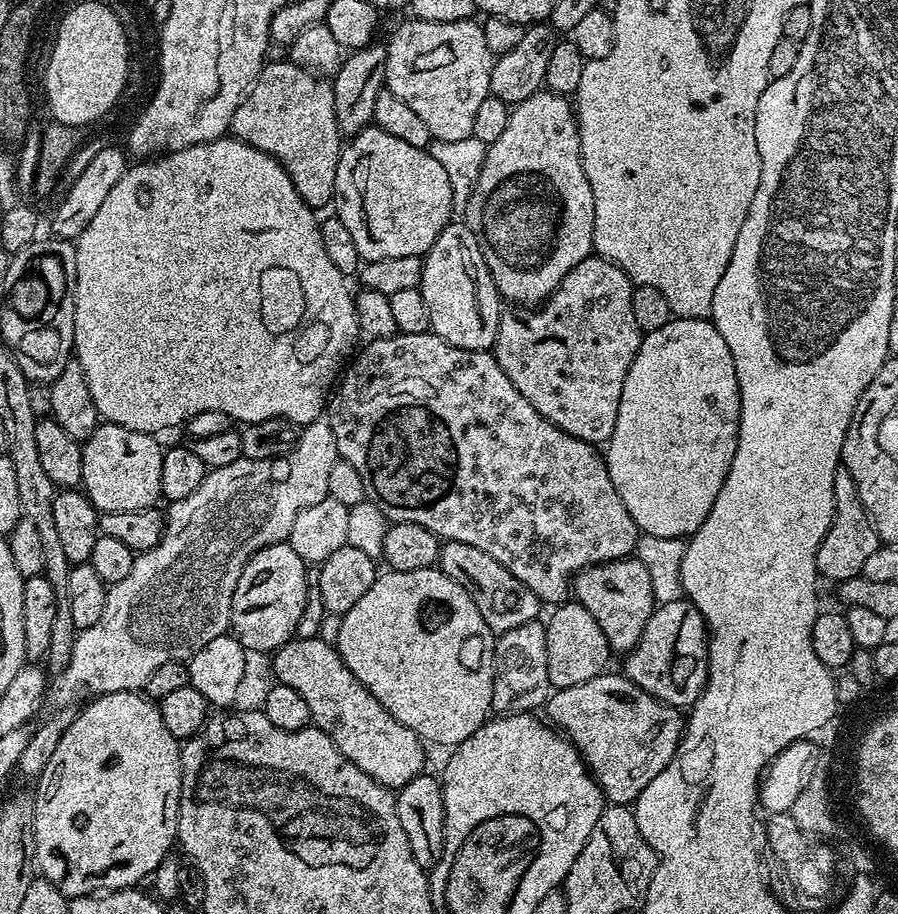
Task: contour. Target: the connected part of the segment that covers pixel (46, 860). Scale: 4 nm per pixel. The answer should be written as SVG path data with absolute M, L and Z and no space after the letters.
M107 692L105 696L98 696L87 701L84 709L77 711L70 724L70 728L62 734L61 741L55 747L54 754L38 777L34 799L36 801L36 817L34 818L34 838L36 839L36 866L39 875L49 880L62 895L95 896L106 892L118 892L122 888L139 885L139 880L147 881L156 867L164 861L165 856L173 851L177 843L176 823L180 809L180 750L181 741L177 740L170 730L166 730L166 722L162 722L159 707L147 696L140 692Z

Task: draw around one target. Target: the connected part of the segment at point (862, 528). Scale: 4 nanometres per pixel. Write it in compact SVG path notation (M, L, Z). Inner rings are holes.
M843 466L837 468L834 474L834 502L836 509L832 525L830 530L826 530L826 538L822 538L818 546L816 570L823 579L825 576L828 580L839 582L859 576L866 558L870 558L870 554L880 548L882 541L858 498L858 486L854 478Z

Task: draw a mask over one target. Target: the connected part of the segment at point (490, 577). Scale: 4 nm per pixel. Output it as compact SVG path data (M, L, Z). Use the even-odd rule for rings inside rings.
M453 540L441 543L438 567L441 572L454 578L454 582L462 585L470 598L474 598L474 606L478 606L478 610L486 618L486 626L490 626L493 634L505 632L541 615L541 600L526 586L522 586L522 582L518 582L518 578L514 578L514 574L510 574L506 566L494 562L490 554L478 550L478 546L466 546L466 542Z

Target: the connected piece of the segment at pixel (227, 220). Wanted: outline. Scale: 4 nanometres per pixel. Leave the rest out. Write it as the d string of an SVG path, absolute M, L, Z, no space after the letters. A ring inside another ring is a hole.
M235 138L211 140L186 150L148 158L127 168L110 194L106 194L98 214L90 218L85 230L74 242L74 360L82 366L82 374L86 374L86 386L90 386L90 398L94 398L101 421L126 426L126 430L160 434L163 428L187 425L194 414L202 414L205 410L218 410L241 425L279 416L301 426L321 419L325 415L330 393L357 347L356 339L361 339L362 333L355 317L353 289L348 289L346 276L330 262L320 233L321 221L316 216L313 208L298 194L294 182L290 182L290 174L286 174L273 156Z

